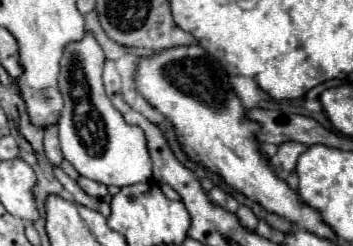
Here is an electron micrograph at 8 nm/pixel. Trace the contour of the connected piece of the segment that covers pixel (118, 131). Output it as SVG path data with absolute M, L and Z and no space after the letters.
M85 32L81 40L65 46L57 82L63 96L63 110L59 116L59 140L63 158L67 158L81 176L105 186L115 184L123 188L147 182L153 178L153 164L145 132L135 124L127 124L121 112L117 112L117 108L107 98L101 80L103 64L105 54L93 32Z

